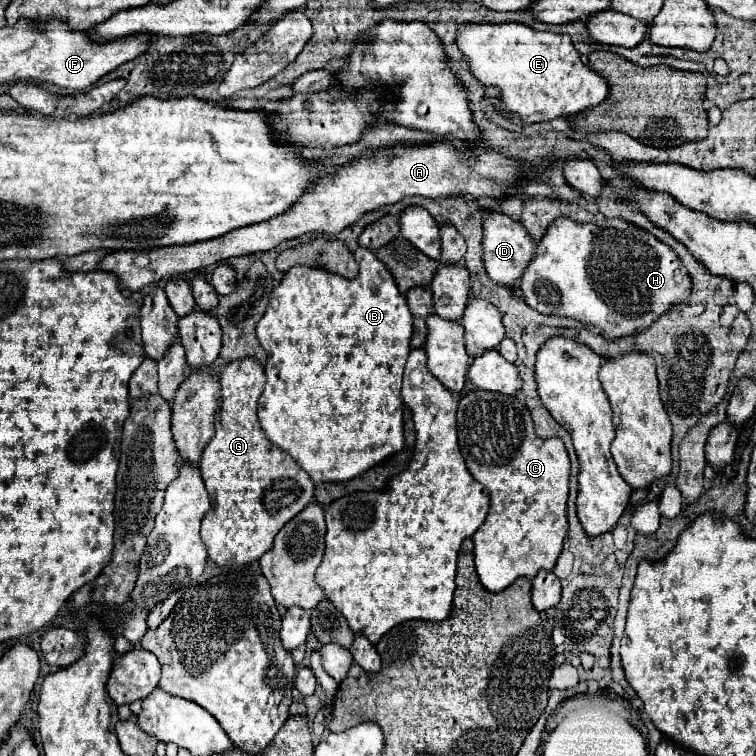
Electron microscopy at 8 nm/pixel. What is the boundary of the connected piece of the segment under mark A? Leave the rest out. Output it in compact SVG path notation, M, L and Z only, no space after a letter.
M432 142L420 146L396 146L392 150L392 158L382 152L374 156L362 156L356 164L348 164L334 172L326 182L318 182L312 190L308 190L296 204L294 210L282 214L278 218L270 218L266 222L258 222L254 226L242 226L238 230L230 230L222 238L212 238L210 242L194 242L194 246L164 246L150 250L114 250L108 252L98 270L112 272L120 280L120 284L138 292L144 286L160 282L162 278L182 276L186 272L204 270L210 264L222 262L232 256L244 256L252 252L274 250L278 244L290 238L298 238L308 232L320 234L338 234L346 226L352 226L362 214L374 210L378 206L396 204L408 196L450 196L450 194L470 194L474 198L490 196L498 198L508 194L508 188L520 176L520 162L502 154L474 154L474 152L454 152L450 142Z

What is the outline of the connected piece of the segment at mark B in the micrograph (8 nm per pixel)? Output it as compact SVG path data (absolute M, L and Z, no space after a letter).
M358 248L356 250L356 260L360 264L360 274L354 280L346 280L338 274L326 272L322 268L306 268L306 266L294 266L290 268L282 282L272 290L270 302L266 308L266 314L256 326L256 336L260 346L268 354L266 362L266 388L258 400L258 418L260 426L266 434L266 438L282 448L286 454L290 454L302 470L310 474L310 478L318 484L322 482L348 482L362 472L370 470L372 466L380 464L384 458L400 452L404 448L404 431L403 431L403 407L404 402L400 396L400 386L402 386L404 375L404 364L410 352L410 334L412 334L412 314L408 310L408 305L404 295L398 292L396 282L392 274L378 262L378 258L368 250L368 248Z

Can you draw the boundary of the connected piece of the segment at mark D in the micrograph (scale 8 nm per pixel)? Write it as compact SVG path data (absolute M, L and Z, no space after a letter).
M490 212L484 222L484 266L492 282L500 286L510 286L514 288L516 282L520 282L522 270L530 264L530 258L534 256L536 244L528 236L526 228L520 222L514 222L510 216L502 212Z

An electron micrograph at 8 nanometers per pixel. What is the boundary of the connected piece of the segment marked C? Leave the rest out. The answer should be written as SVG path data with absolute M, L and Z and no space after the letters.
M472 390L458 402L458 444L470 474L490 492L488 516L472 536L474 562L482 586L490 592L502 592L520 576L534 578L542 568L552 570L568 534L566 500L570 486L570 458L564 442L560 438L538 438L530 410L516 396Z

